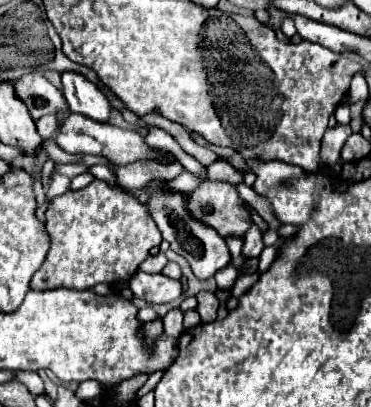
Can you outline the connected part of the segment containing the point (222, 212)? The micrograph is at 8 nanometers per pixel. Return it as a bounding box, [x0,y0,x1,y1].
[186,181,252,239]

